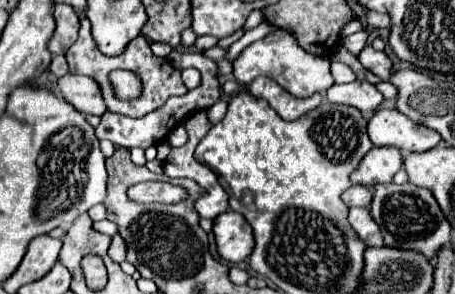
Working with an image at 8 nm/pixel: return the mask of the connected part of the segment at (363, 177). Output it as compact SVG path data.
M372 148L360 166L352 172L352 184L362 184L362 186L376 186L376 184L386 184L392 182L394 174L402 168L402 156L400 150L396 148Z

